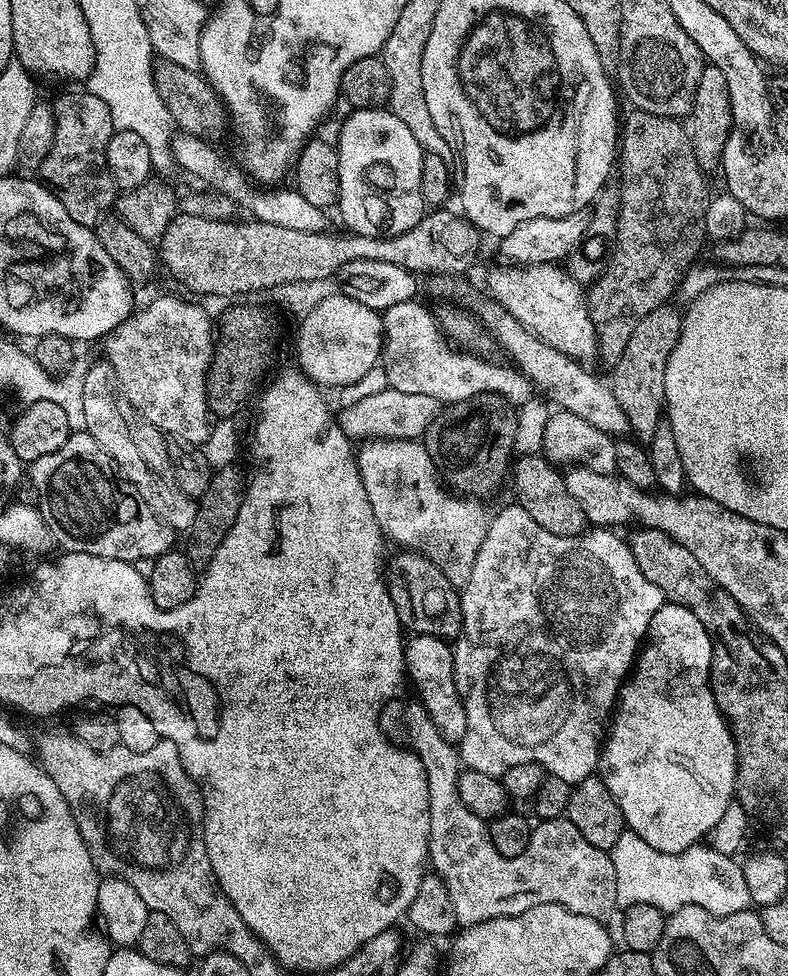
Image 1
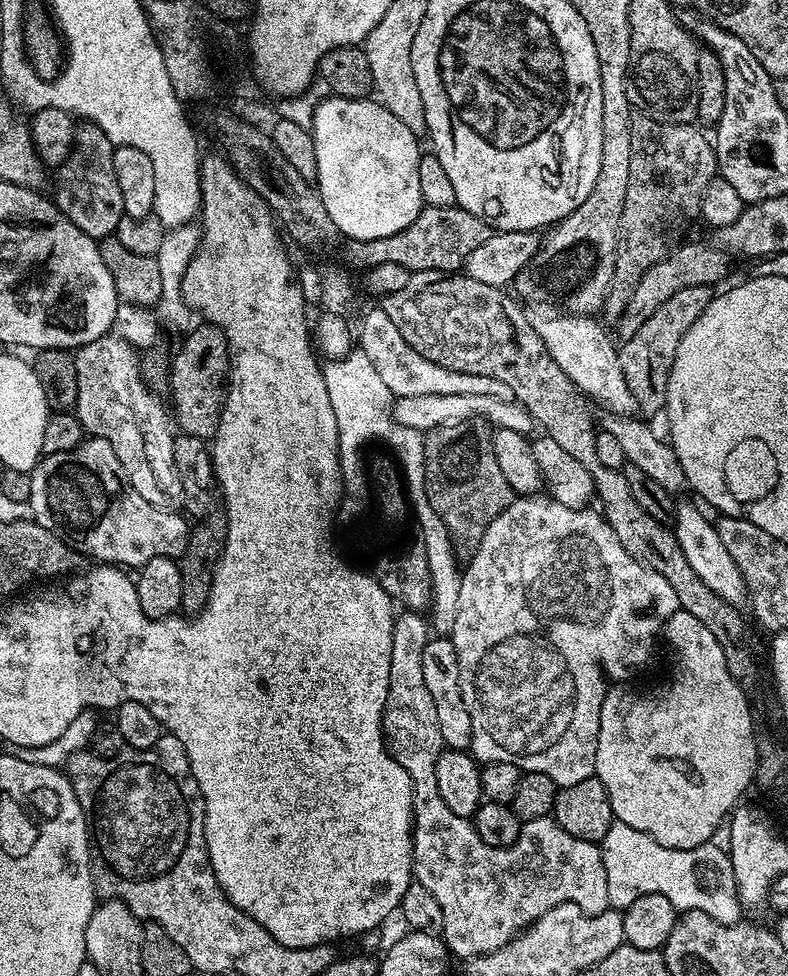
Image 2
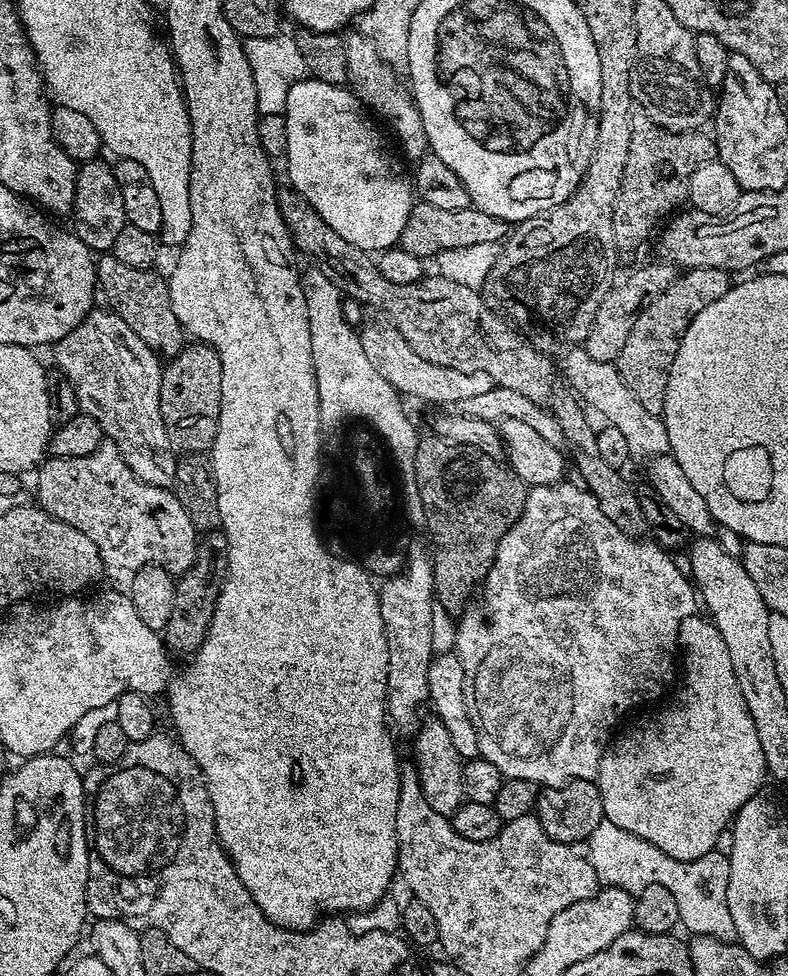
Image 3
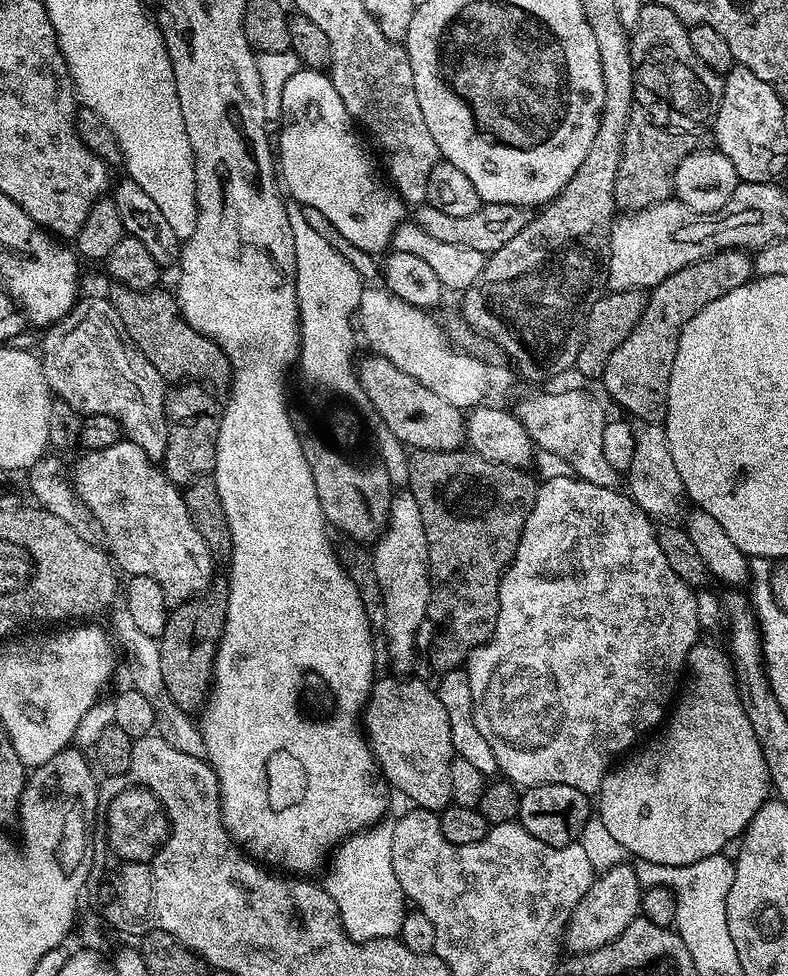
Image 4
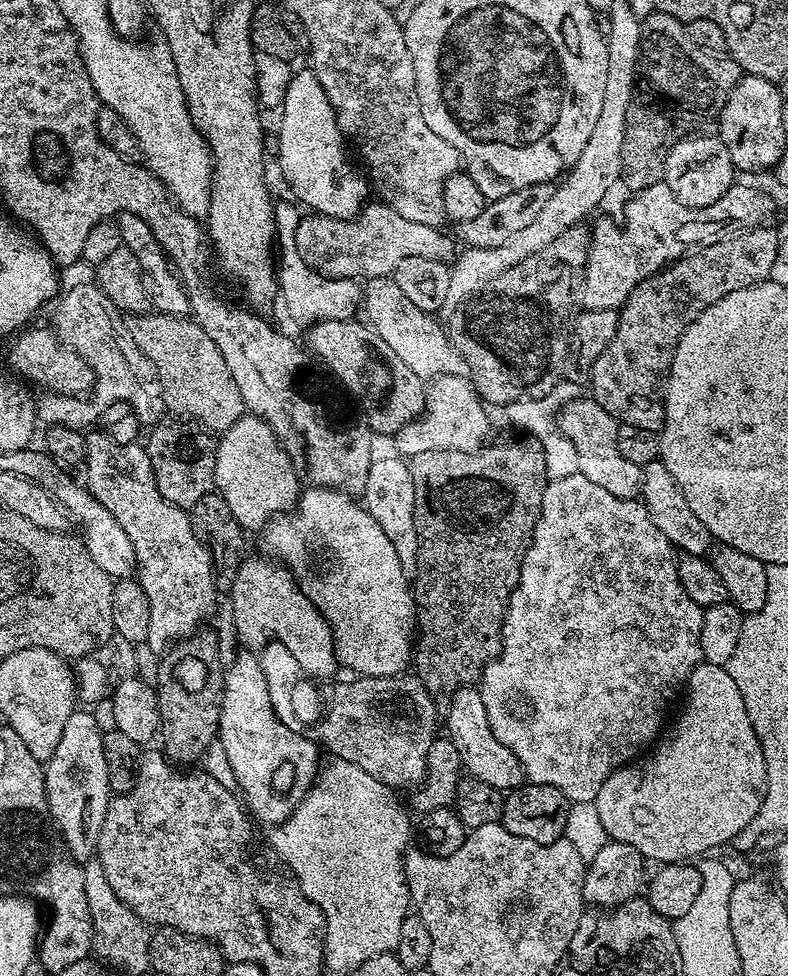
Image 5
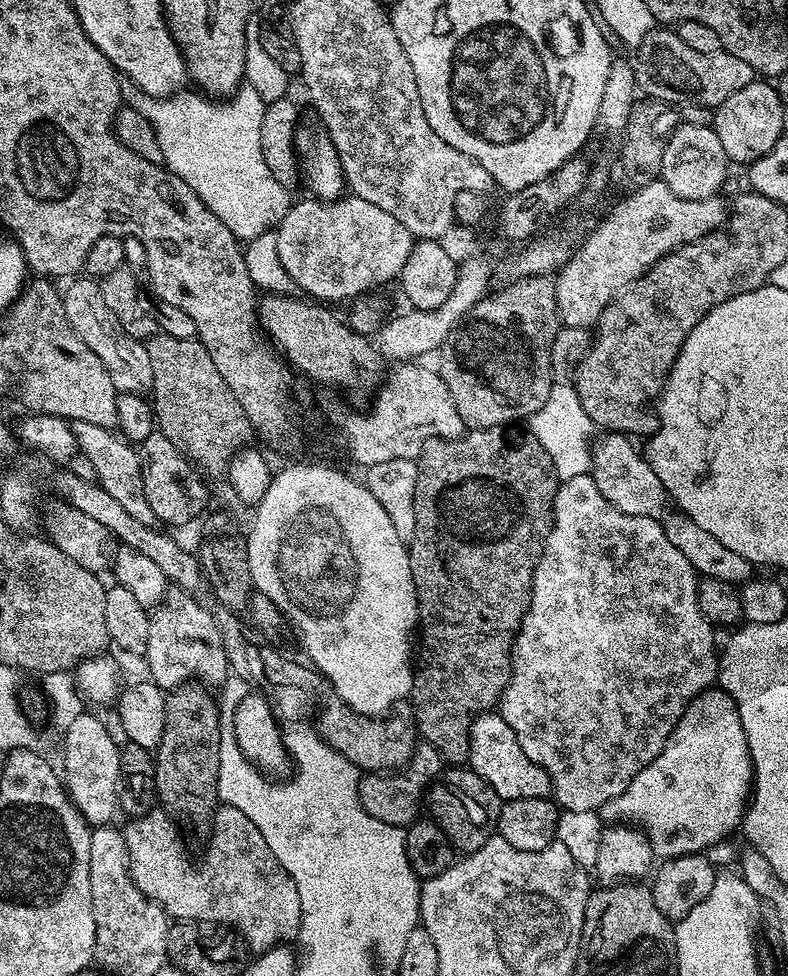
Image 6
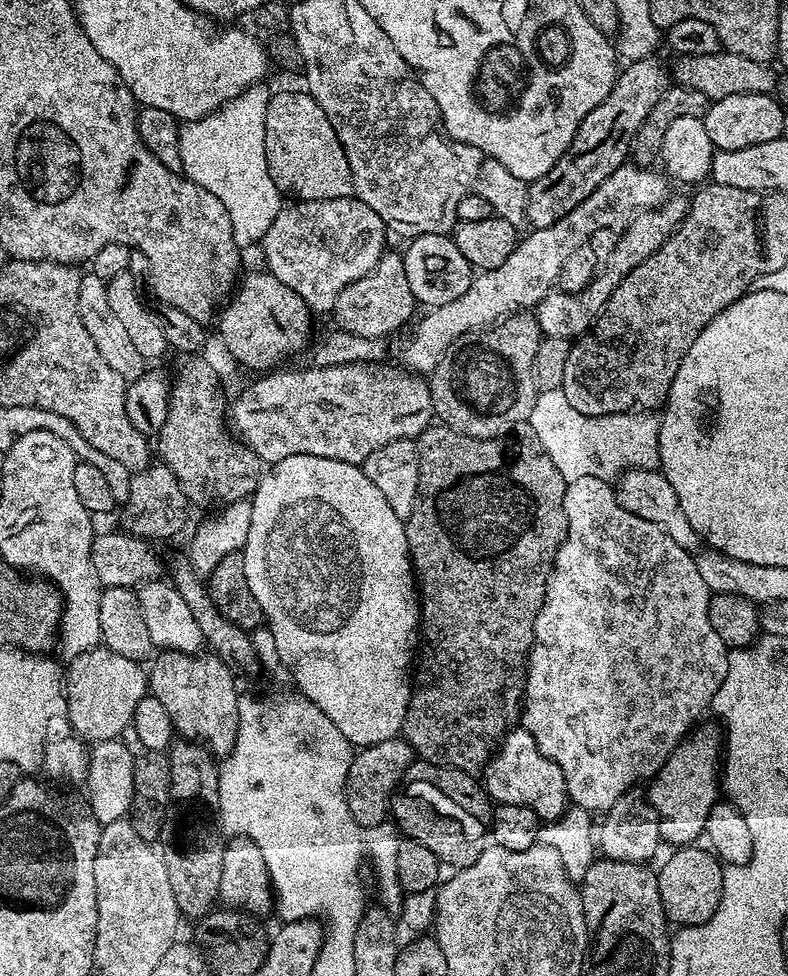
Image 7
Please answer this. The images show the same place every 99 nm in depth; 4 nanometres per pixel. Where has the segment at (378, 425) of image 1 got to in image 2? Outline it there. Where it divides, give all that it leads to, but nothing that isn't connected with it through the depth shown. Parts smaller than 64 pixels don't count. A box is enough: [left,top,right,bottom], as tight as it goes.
[394,394,534,434]

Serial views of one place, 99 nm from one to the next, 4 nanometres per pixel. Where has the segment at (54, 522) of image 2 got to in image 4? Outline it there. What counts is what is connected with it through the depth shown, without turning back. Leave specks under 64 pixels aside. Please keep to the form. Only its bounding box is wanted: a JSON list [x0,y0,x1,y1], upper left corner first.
[70,438,213,602]

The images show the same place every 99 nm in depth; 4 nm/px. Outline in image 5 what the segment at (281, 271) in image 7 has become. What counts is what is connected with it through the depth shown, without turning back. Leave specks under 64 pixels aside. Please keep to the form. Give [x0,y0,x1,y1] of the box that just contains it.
[296,203,457,282]

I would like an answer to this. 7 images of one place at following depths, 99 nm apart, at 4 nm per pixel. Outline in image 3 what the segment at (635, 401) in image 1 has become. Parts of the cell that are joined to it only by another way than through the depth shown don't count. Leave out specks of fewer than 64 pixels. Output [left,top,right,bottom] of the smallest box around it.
[614,268,730,416]

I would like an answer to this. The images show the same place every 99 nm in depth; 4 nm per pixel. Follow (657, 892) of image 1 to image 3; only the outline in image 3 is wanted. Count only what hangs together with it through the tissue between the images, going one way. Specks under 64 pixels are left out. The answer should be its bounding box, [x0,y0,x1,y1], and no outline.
[587,820,735,941]

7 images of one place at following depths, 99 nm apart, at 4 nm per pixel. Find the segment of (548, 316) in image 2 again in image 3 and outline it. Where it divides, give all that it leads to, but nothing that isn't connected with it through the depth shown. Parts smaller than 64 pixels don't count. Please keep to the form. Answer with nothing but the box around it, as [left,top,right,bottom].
[562,346,669,461]

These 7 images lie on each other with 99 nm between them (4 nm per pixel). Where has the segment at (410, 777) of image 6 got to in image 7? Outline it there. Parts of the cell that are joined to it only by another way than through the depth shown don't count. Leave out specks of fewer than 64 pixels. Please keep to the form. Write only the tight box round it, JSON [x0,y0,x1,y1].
[344,737,416,828]

